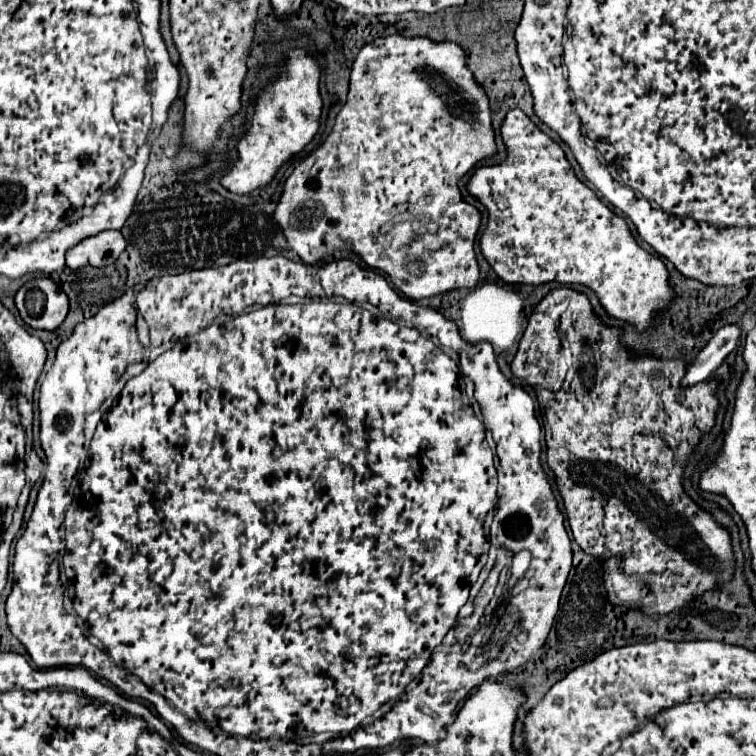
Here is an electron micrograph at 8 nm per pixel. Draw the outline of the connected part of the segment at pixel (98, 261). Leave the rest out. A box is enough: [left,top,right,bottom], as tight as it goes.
[66,230,126,270]

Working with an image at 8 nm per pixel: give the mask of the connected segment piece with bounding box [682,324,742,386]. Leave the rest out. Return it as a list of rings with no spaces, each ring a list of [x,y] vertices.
[[[726,324],[722,326],[712,340],[700,350],[700,354],[692,360],[692,364],[688,366],[688,372],[682,380],[682,384],[696,384],[706,380],[722,362],[724,358],[736,348],[738,338],[740,338],[740,324]]]

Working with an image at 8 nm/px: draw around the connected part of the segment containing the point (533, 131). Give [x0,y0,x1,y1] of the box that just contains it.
[468,108,674,330]

